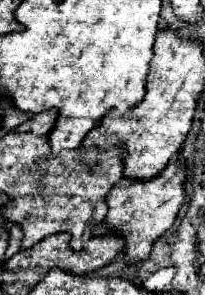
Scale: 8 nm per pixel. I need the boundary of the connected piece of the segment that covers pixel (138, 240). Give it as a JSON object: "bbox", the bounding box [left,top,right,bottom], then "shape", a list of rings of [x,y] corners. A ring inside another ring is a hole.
{"bbox":[95,157,187,263],"shape":[[[177,157],[177,161],[169,161],[167,169],[163,169],[157,177],[153,179],[145,179],[145,181],[137,181],[137,179],[123,179],[119,181],[111,193],[107,195],[107,217],[103,221],[103,225],[99,225],[95,229],[95,235],[103,235],[105,227],[107,229],[115,229],[117,233],[121,231],[121,235],[125,237],[125,251],[123,251],[123,259],[127,263],[135,263],[135,261],[143,261],[149,257],[153,243],[171,229],[179,207],[185,201],[185,171],[187,171],[187,163],[183,157]]]}

